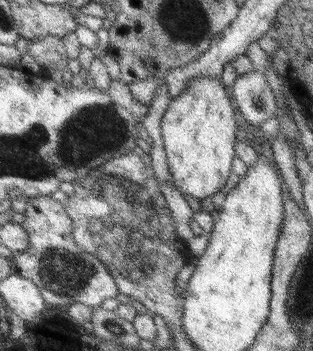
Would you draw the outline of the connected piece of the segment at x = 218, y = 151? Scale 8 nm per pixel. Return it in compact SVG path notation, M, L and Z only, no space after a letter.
M202 76L190 80L184 92L172 98L161 119L161 134L166 152L170 175L174 185L183 195L194 197L199 201L220 192L228 180L232 159L235 158L236 131L238 120L234 114L234 104L231 100L230 88L226 87L221 78Z

